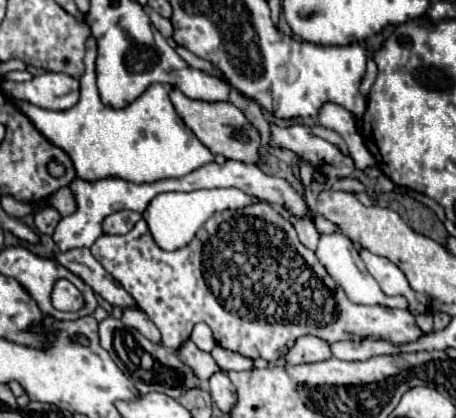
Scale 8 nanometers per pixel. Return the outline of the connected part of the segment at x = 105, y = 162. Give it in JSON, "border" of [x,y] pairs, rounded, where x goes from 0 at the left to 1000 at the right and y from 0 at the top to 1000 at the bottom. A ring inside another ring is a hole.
{"border":[[[204,86],[189,98],[186,167],[175,187],[175,239],[167,254],[114,268],[79,258],[61,244],[35,254],[75,292],[75,301],[127,354],[154,368],[167,416],[184,435],[215,435],[224,426],[268,426],[294,440],[342,435],[355,426],[399,426],[421,407],[461,388],[461,364],[439,335],[404,301],[371,237],[377,206],[336,201],[303,230],[285,254],[259,263],[219,239],[211,203],[208,148],[213,100]]]}

